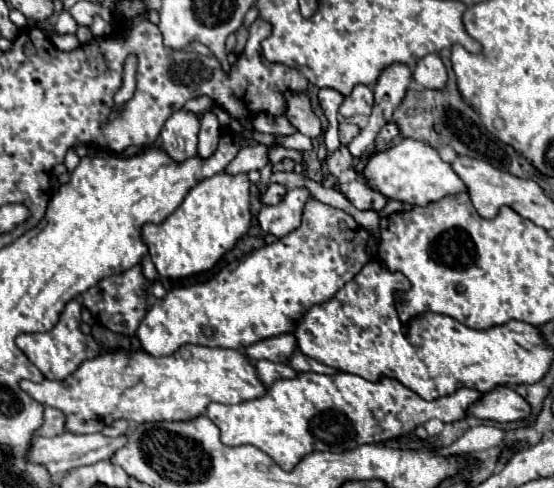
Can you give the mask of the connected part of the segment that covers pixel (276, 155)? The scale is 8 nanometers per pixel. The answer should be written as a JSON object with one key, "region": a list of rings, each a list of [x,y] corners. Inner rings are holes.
{"region":[[[272,147],[272,149],[268,149],[268,161],[274,165],[274,163],[278,163],[278,161],[282,161],[282,159],[294,159],[296,163],[302,163],[302,155],[298,153],[298,151],[292,151],[292,149],[284,149],[284,147]]]}

